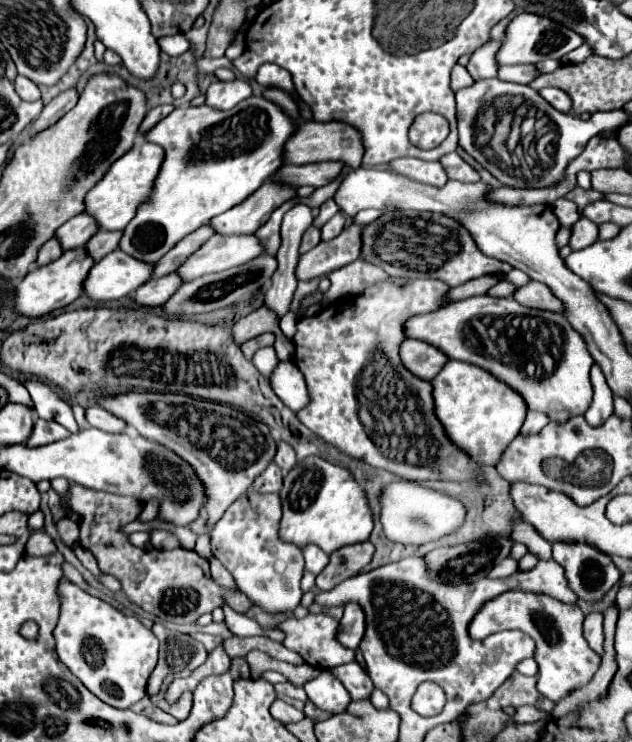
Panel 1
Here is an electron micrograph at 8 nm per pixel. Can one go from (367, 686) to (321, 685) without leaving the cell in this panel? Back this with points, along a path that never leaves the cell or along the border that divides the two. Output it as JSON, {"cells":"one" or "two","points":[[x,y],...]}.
{"cells":"two","points":[[329,669],[329,673],[332,673],[341,682],[341,685],[344,685],[344,688],[348,691],[351,701]]}

